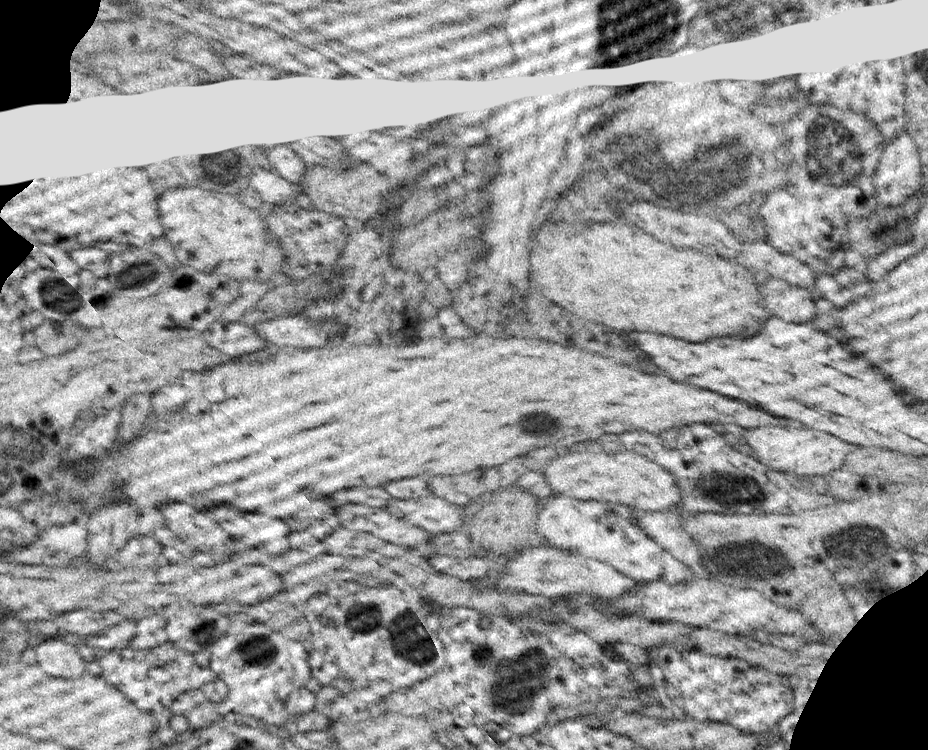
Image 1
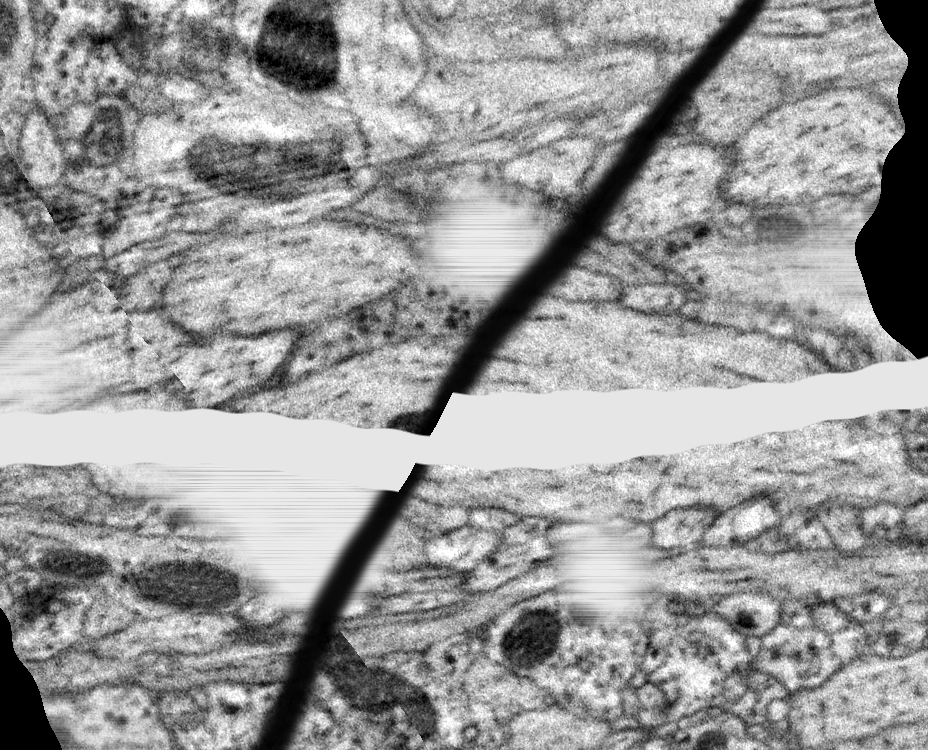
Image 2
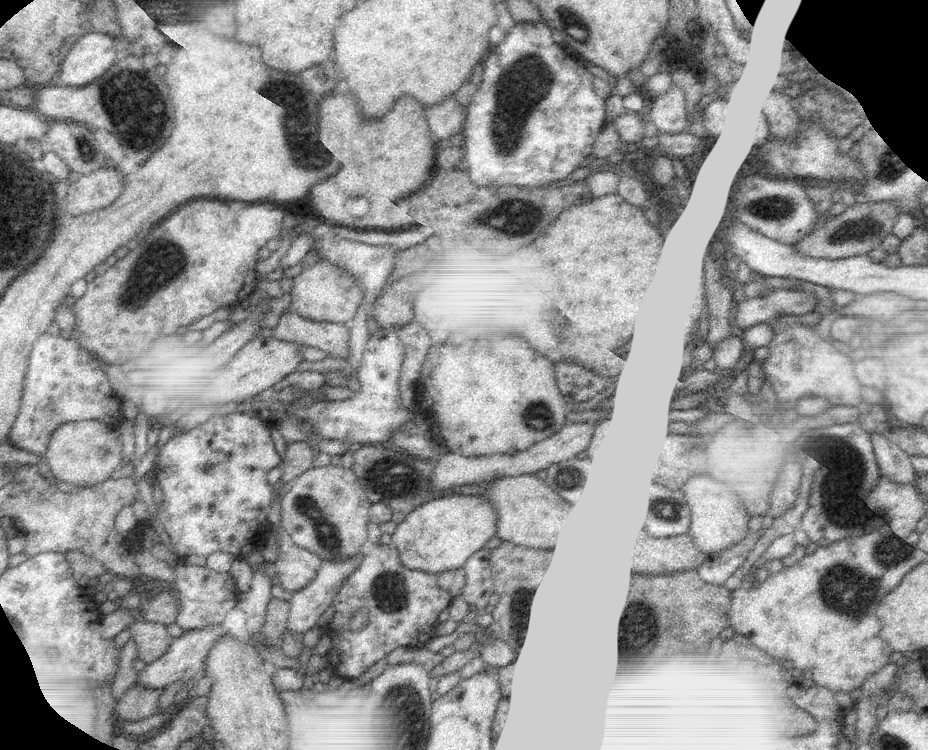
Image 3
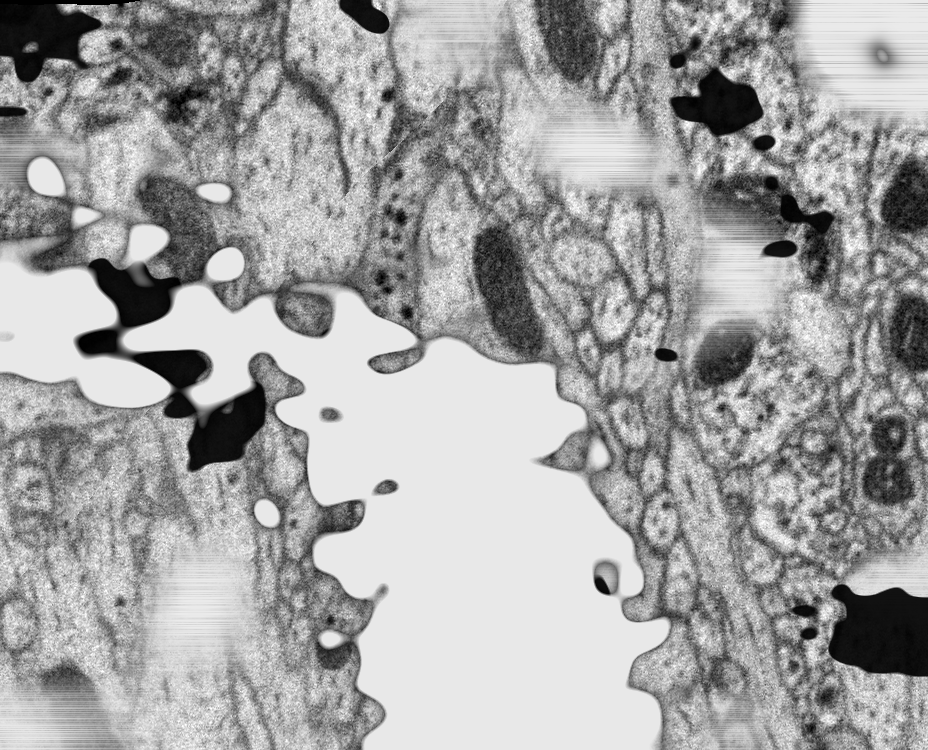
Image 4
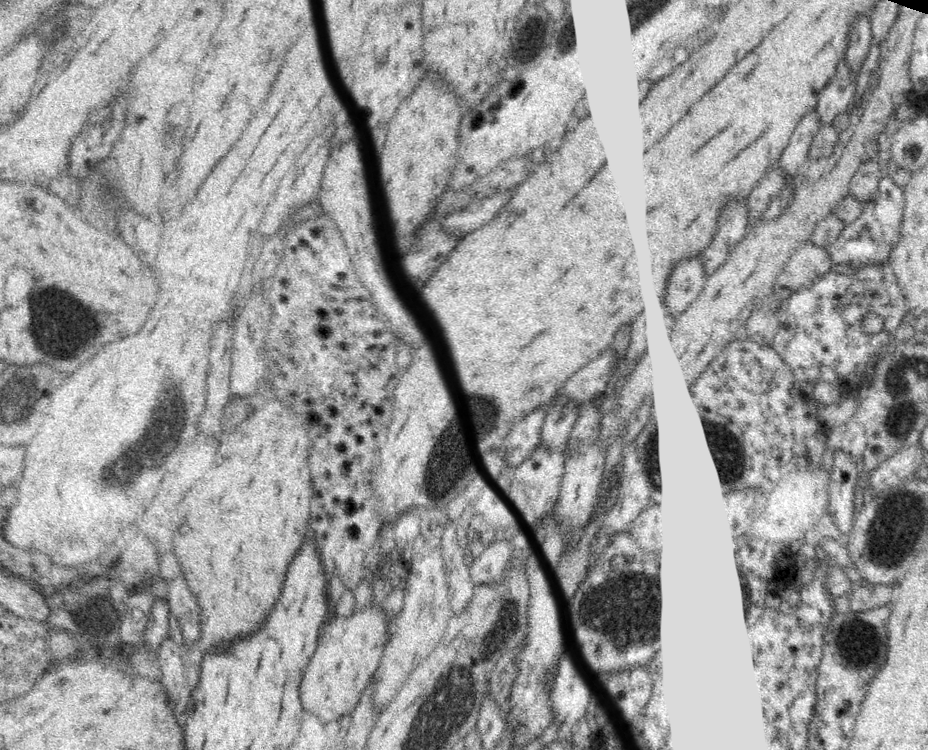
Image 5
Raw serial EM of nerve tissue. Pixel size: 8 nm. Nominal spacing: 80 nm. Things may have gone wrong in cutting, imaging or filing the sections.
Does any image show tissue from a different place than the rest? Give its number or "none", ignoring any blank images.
3

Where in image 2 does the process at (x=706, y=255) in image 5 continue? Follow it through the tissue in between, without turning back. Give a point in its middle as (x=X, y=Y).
(x=743, y=523)

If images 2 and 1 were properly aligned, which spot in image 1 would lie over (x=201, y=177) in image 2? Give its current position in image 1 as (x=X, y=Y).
(x=738, y=185)

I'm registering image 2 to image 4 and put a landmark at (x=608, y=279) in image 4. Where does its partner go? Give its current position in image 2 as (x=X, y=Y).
(x=413, y=553)

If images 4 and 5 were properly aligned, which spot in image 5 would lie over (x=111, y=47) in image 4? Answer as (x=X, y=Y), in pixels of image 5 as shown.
(x=32, y=604)

